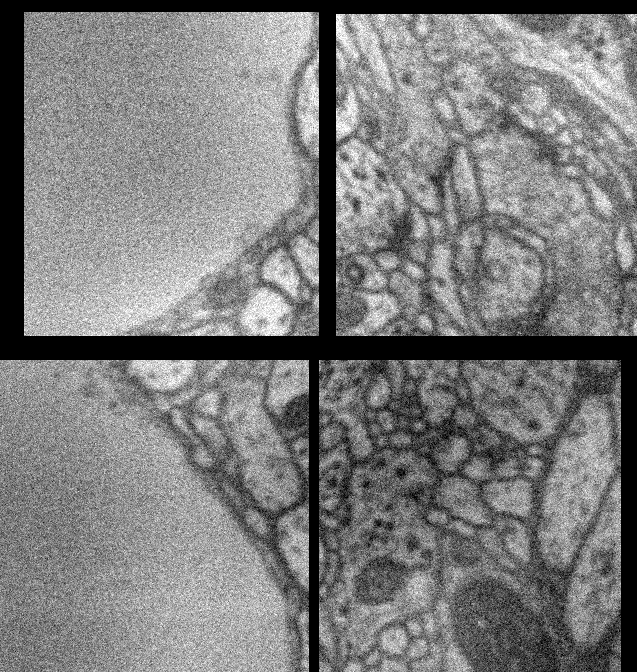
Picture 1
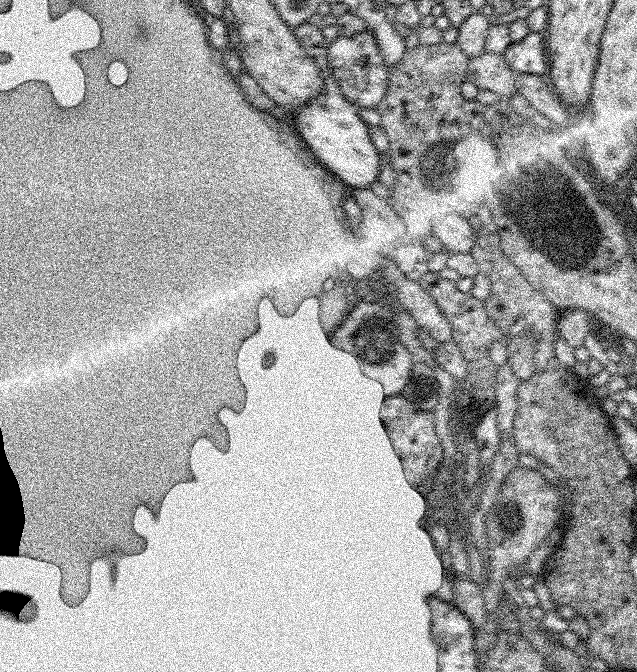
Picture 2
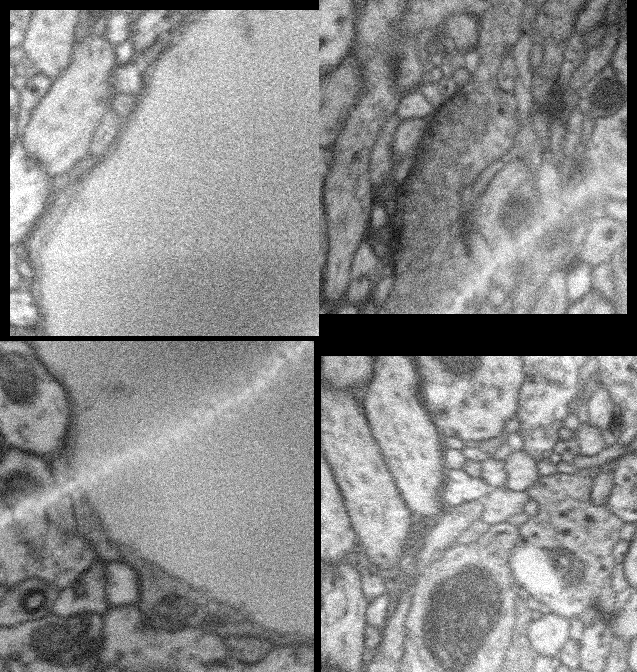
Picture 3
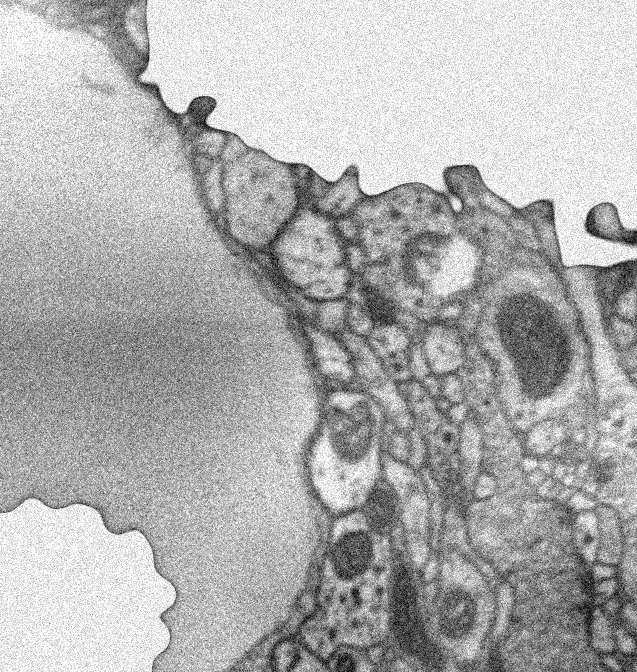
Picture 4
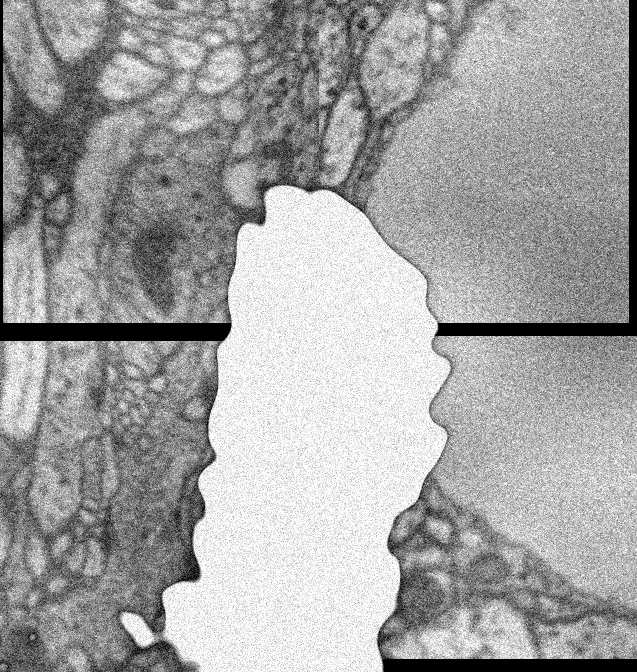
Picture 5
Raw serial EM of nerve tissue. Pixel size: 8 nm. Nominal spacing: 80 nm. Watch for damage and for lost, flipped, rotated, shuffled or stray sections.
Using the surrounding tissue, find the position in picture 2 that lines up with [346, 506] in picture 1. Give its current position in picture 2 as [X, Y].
[383, 99]

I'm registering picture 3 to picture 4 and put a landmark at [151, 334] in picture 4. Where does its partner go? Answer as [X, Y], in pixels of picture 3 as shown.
[218, 270]

